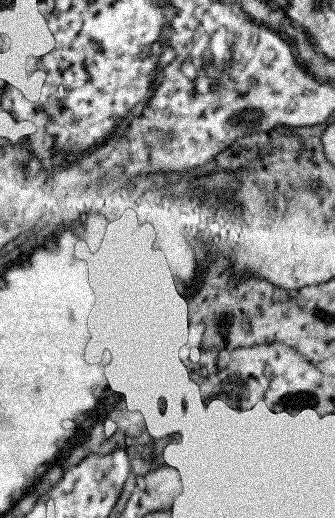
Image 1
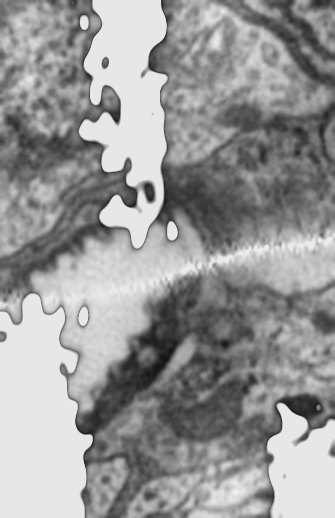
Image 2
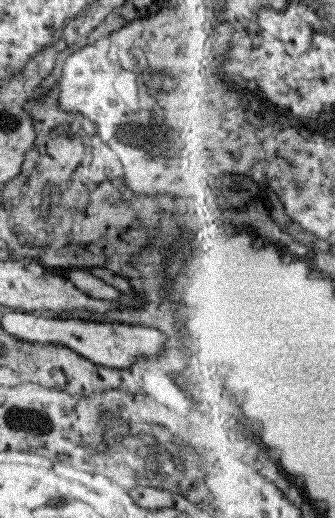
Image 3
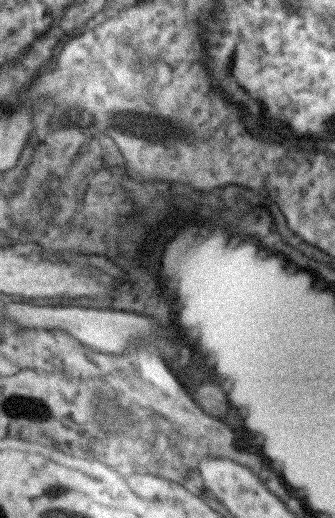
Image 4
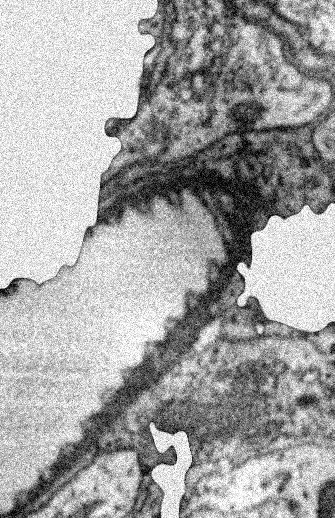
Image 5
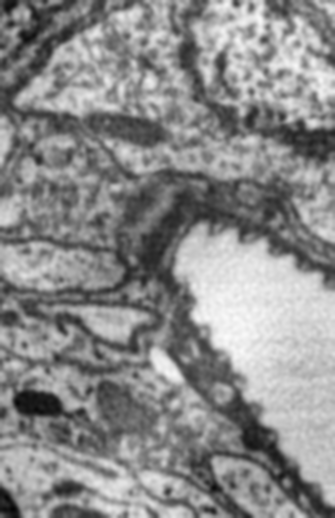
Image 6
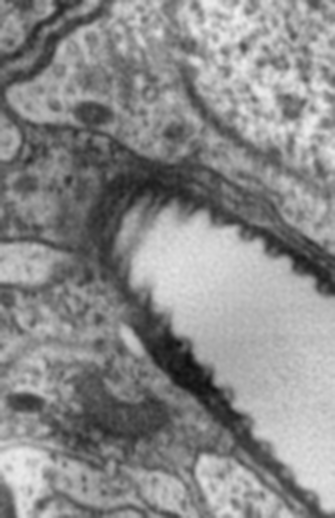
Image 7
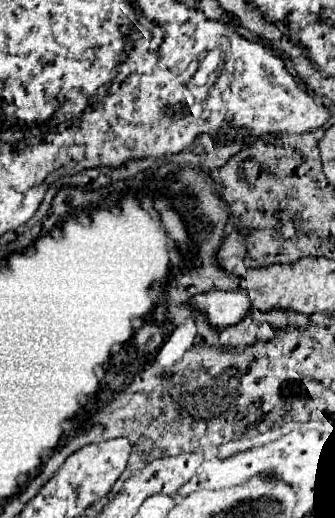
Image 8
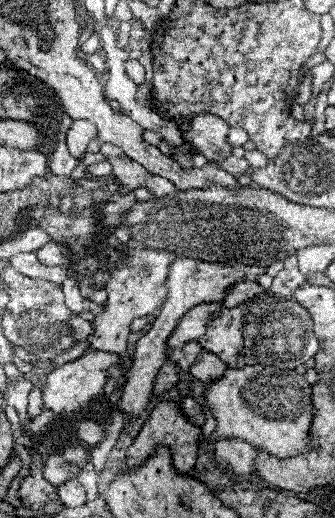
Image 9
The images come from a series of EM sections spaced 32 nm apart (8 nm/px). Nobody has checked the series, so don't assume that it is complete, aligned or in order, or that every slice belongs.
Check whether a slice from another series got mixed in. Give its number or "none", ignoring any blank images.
9

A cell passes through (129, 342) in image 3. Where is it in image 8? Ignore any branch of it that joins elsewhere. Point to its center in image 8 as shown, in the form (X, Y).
(224, 309)

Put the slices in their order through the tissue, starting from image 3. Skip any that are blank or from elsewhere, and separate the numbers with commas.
3, 4, 6, 8, 2, 1, 7, 5

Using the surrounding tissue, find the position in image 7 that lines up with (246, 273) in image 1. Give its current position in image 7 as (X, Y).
(78, 277)

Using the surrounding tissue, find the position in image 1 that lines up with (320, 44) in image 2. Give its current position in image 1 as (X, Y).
(320, 49)

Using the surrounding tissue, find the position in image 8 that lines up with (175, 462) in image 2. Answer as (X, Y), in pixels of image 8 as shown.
(177, 443)

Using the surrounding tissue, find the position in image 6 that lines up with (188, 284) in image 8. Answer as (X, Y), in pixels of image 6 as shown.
(149, 297)

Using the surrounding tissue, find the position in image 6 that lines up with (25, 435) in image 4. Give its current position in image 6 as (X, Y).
(37, 431)

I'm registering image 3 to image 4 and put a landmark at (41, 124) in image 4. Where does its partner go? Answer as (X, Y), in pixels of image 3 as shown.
(42, 136)

